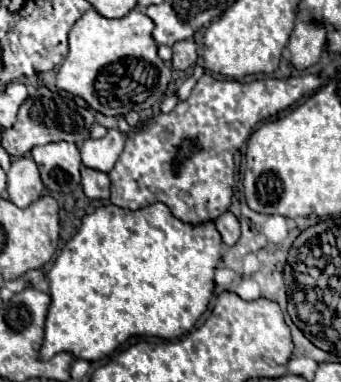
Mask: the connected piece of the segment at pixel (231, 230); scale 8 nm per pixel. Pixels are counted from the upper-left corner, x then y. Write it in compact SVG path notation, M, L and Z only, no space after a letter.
M223 213L223 215L215 221L215 227L217 227L217 231L221 233L223 243L225 243L227 247L233 247L233 245L237 243L237 239L239 239L239 221L237 221L237 217L235 217L233 213Z

